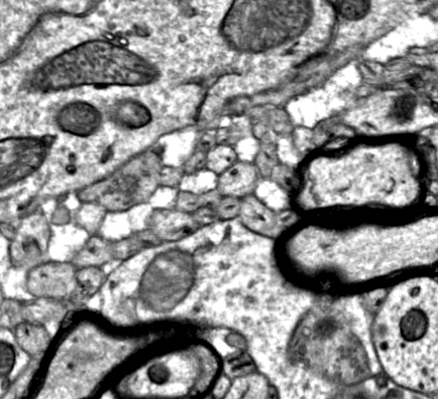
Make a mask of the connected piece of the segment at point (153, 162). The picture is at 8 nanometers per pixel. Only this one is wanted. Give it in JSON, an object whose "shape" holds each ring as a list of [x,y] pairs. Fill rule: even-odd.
{"shape":[[[148,148],[129,159],[105,179],[78,191],[78,198],[82,203],[91,202],[102,205],[110,212],[128,210],[135,205],[147,202],[160,186],[159,174],[162,167],[160,155]]]}

